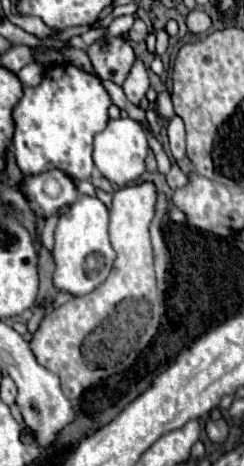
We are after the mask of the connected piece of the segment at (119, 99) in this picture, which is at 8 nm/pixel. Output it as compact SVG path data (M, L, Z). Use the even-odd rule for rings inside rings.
M101 79L101 83L103 83L103 87L107 89L107 93L109 93L111 101L113 101L119 109L125 109L129 101L127 101L127 97L125 97L123 89L121 89L119 85L113 85L113 81L103 81L103 79Z

